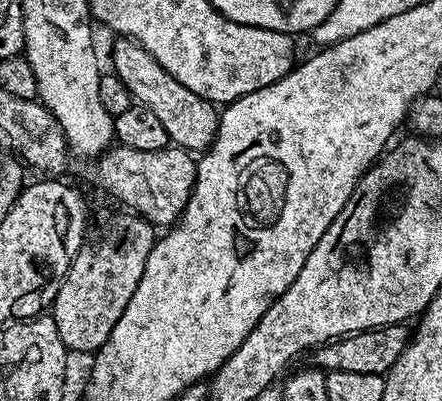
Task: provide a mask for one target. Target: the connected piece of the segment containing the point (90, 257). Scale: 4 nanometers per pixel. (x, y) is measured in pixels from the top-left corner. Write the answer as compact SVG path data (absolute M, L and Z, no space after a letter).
M122 212L114 217L102 229L96 239L85 241L73 258L64 280L50 306L50 317L56 324L57 332L64 341L67 351L95 353L103 346L104 340L111 335L112 328L120 320L120 315L128 306L128 301L136 292L140 284L140 277L144 274L144 266L148 260L148 254L156 241L156 230L145 218L141 218L130 212Z

